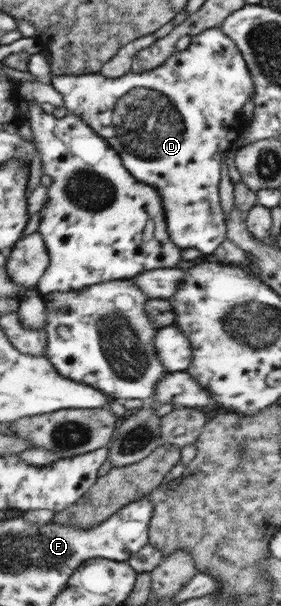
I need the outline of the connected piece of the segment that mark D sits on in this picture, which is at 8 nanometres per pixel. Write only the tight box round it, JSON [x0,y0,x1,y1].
[51,27,255,254]

